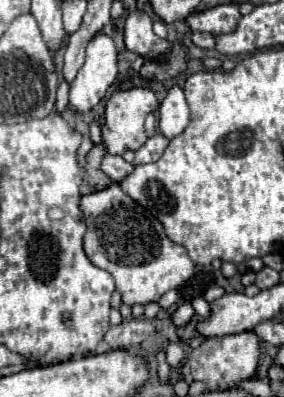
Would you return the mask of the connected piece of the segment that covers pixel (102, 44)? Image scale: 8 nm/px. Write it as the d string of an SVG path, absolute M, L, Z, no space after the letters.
M98 34L88 42L86 62L70 86L68 108L78 114L90 112L118 76L116 44L110 36Z

